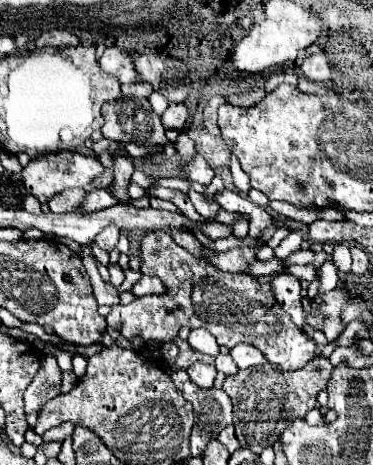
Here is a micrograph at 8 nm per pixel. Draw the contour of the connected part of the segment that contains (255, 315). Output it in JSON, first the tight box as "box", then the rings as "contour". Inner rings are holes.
{"box":[106,232,316,370],"contour":[[[148,232],[152,238],[142,242],[142,266],[150,272],[160,272],[164,280],[164,294],[150,294],[134,298],[126,306],[112,306],[112,312],[106,316],[108,326],[116,328],[126,340],[140,338],[144,344],[166,344],[172,342],[182,326],[204,328],[208,330],[220,346],[234,348],[238,342],[248,342],[264,354],[272,364],[278,364],[284,370],[298,370],[306,366],[316,354],[316,342],[302,334],[302,330],[280,310],[272,294],[270,282],[260,284],[252,274],[232,274],[220,272],[210,262],[198,259],[184,248],[180,248],[170,234],[166,232]],[[168,274],[176,274],[172,280]]]}

